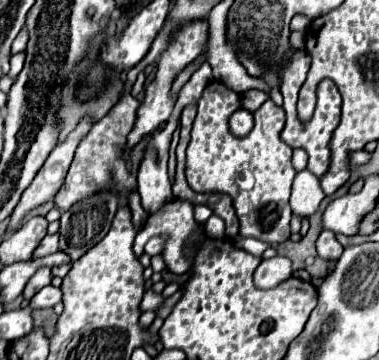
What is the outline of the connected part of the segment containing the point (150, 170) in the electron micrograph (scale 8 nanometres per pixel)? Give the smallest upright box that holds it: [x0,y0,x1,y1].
[138,118,178,214]

